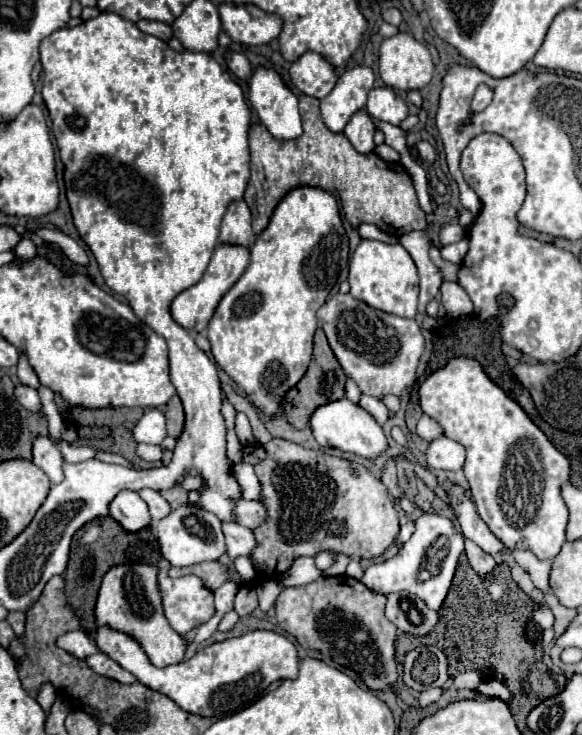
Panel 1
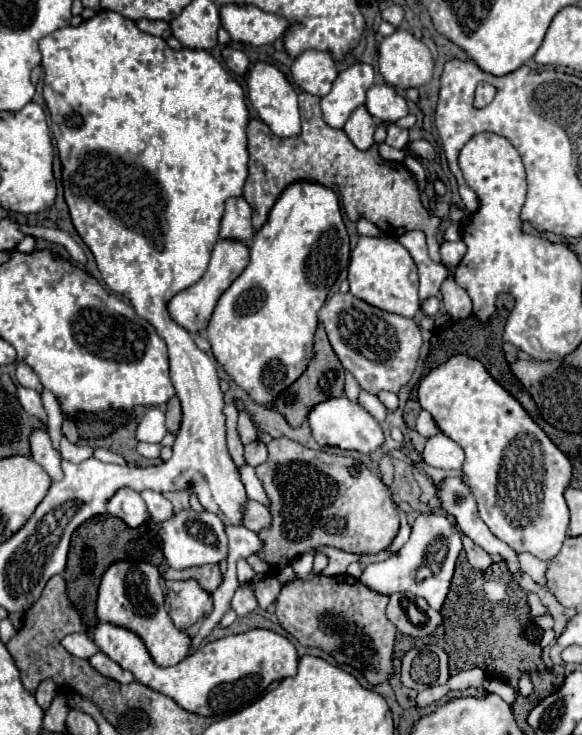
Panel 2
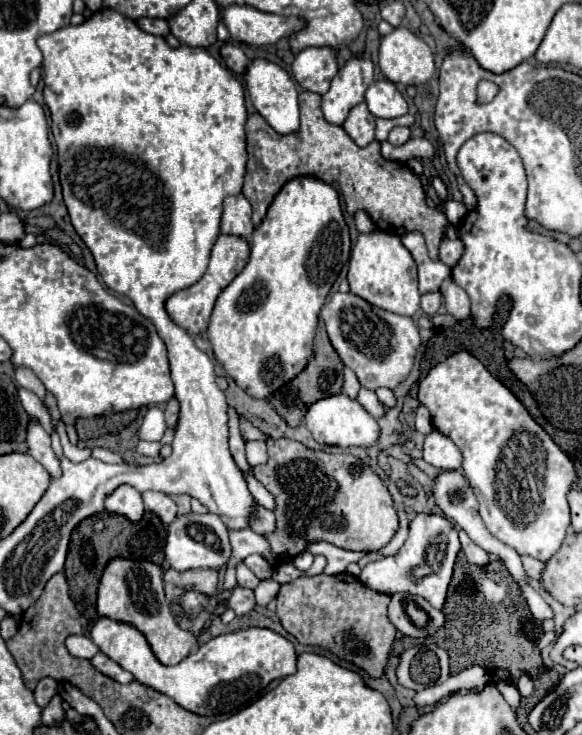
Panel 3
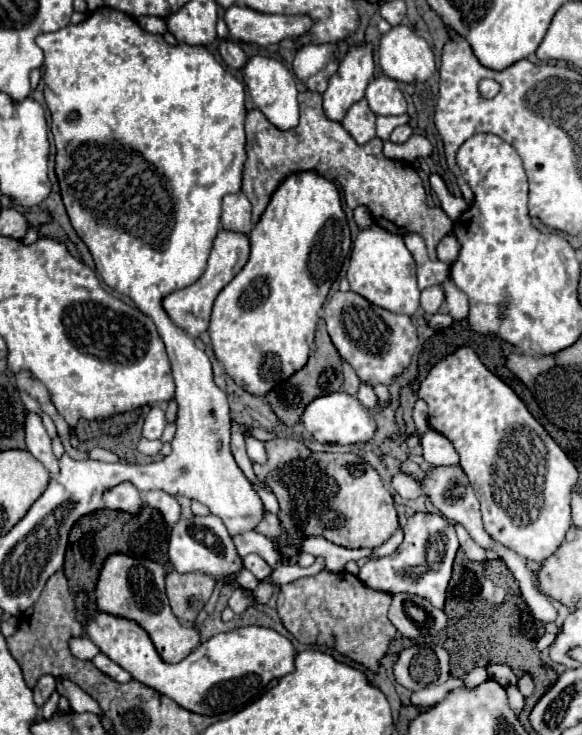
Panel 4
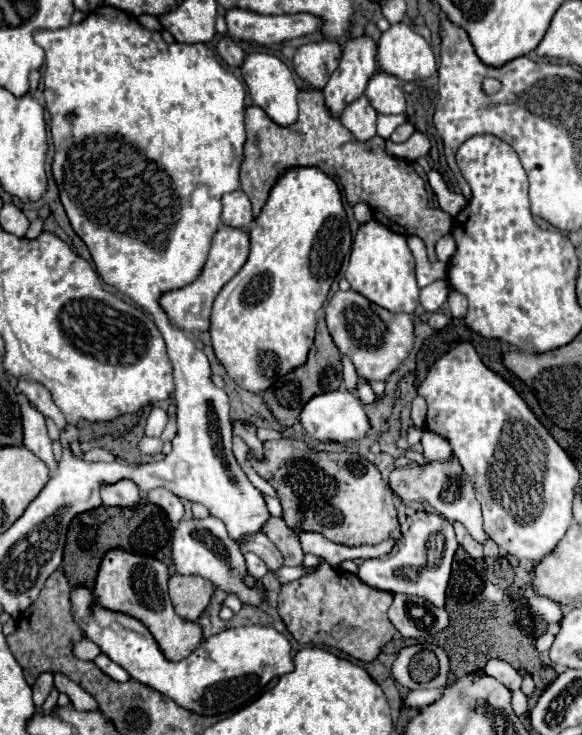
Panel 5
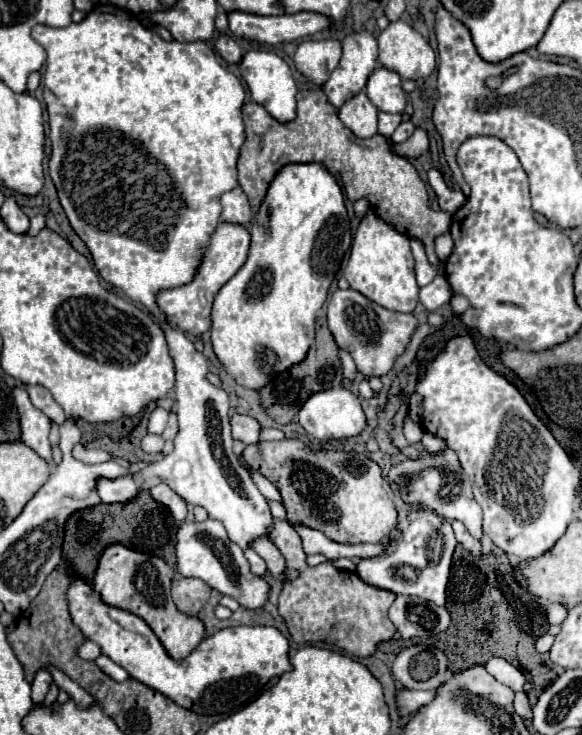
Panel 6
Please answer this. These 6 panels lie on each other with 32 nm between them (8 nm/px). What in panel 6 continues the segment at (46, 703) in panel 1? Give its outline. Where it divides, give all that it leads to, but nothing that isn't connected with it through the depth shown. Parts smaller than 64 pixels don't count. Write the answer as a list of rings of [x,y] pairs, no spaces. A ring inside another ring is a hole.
[[[40,670],[40,672],[36,674],[34,682],[32,682],[32,700],[34,700],[36,704],[44,702],[44,696],[48,694],[50,684],[52,684],[52,676],[50,676],[50,672]]]

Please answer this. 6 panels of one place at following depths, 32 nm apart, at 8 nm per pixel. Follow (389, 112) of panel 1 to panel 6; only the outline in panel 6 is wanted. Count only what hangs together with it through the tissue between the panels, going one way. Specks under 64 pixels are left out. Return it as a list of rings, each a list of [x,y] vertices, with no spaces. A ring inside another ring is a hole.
[[[376,68],[366,84],[366,96],[380,112],[402,114],[406,106],[404,90],[400,88],[400,76],[396,72],[388,72],[386,68]]]

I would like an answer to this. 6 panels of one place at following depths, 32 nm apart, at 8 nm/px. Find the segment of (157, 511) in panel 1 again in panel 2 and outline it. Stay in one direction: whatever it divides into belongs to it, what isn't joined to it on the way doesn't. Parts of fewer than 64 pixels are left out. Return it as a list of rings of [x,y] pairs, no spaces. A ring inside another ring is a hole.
[[[142,490],[140,496],[142,496],[142,500],[148,504],[150,516],[152,516],[156,522],[162,522],[162,520],[166,520],[168,516],[172,516],[172,512],[174,512],[172,504],[170,504],[170,500],[166,500],[160,492]]]

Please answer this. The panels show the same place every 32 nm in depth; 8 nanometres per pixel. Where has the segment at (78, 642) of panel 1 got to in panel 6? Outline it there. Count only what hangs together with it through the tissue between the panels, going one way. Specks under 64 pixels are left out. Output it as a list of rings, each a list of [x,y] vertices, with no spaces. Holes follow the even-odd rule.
[[[84,640],[84,642],[78,646],[78,656],[80,656],[82,660],[96,660],[100,654],[102,654],[100,646],[94,644],[94,642],[90,642],[90,640]]]

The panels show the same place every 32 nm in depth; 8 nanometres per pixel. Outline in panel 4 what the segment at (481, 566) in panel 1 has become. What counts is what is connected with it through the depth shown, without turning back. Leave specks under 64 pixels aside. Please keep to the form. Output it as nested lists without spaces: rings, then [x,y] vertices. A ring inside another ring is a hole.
[[[456,524],[454,528],[456,528],[458,540],[460,540],[462,550],[466,552],[468,560],[472,560],[472,562],[486,562],[486,552],[484,552],[484,548],[480,548],[480,546],[468,536],[468,532],[464,532],[464,528],[462,528],[460,524]]]

